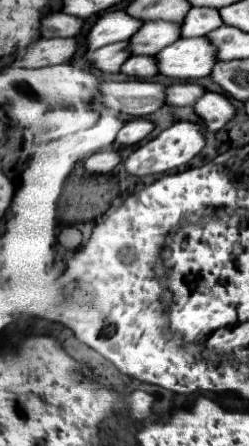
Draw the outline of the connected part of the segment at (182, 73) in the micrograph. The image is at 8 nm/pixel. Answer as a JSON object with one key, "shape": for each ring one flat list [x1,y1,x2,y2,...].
{"shape":[[181,38,179,42,173,42,165,48,161,48,155,54,155,62,157,62,159,74,165,76,165,78,171,78,171,80,205,78,211,72,211,66,217,64,215,52,211,50,211,46,207,46,207,42,203,42,203,38]]}

